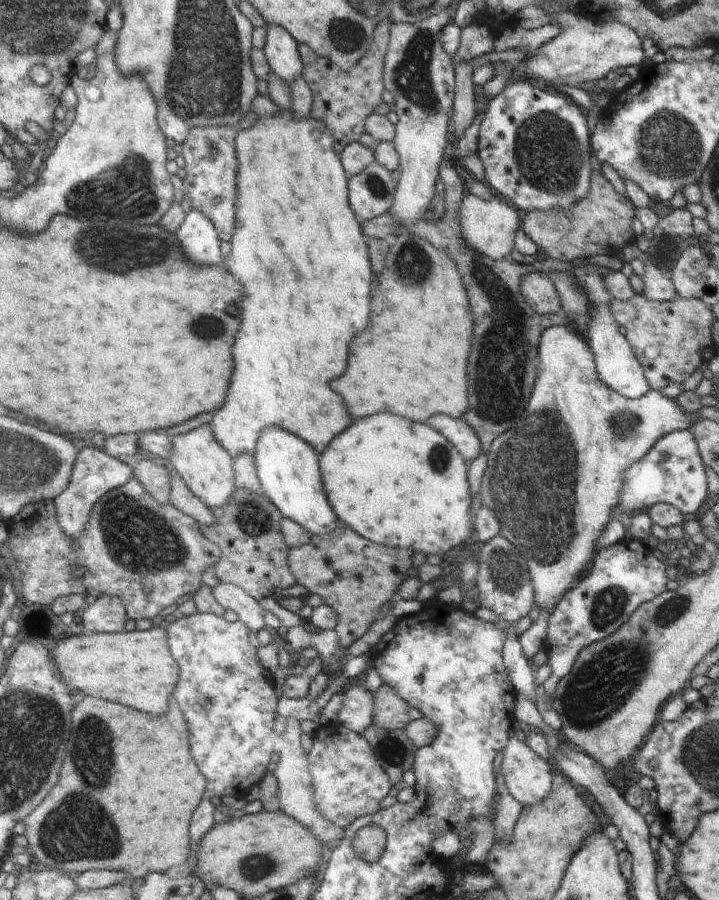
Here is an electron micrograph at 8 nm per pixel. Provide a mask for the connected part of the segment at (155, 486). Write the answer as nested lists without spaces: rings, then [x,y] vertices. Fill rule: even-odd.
[[[136,460],[133,464],[134,477],[148,494],[163,505],[169,504],[171,472],[151,460]]]

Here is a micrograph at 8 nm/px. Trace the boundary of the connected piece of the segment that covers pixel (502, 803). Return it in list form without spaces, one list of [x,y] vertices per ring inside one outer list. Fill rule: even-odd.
[[[501,771],[494,777],[498,794],[493,819],[496,832],[494,843],[506,843],[511,839],[514,825],[519,818],[523,806],[509,793]]]

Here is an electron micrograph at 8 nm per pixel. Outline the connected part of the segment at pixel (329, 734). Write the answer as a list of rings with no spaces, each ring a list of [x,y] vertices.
[[[338,722],[320,726],[312,737],[313,748],[307,757],[313,786],[313,801],[323,817],[326,817],[336,826],[346,828],[354,819],[373,815],[382,810],[380,802],[382,802],[382,798],[388,795],[393,785],[385,770],[378,764],[376,755],[364,735],[348,730],[342,723]]]

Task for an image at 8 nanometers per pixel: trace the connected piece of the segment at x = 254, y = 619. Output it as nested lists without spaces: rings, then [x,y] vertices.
[[[219,582],[213,589],[215,599],[225,608],[234,610],[240,621],[252,632],[265,628],[265,610],[240,585]]]

